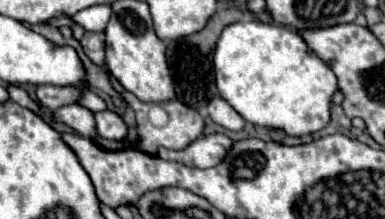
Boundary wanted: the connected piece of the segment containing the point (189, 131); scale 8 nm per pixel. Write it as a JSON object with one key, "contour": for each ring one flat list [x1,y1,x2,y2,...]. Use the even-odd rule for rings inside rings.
{"contour":[[111,78,111,82,117,88,117,92,121,92,121,96,129,102,129,106,135,110,135,118,137,118,137,140,133,144,135,150,141,150,141,152,151,154,151,156,155,156,161,146,171,148,171,150,181,150,183,146,189,146,195,138,199,138,203,134,203,126,205,124,203,124,201,114,195,112,193,108,185,106,183,102,179,102,179,100,151,102,151,104,149,102,141,102,133,94,125,92,115,78]]}

